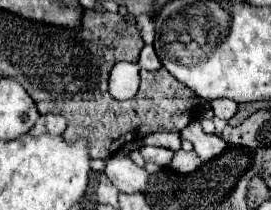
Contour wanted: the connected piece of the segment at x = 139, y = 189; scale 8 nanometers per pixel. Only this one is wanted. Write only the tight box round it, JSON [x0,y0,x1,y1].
[105,153,149,193]

